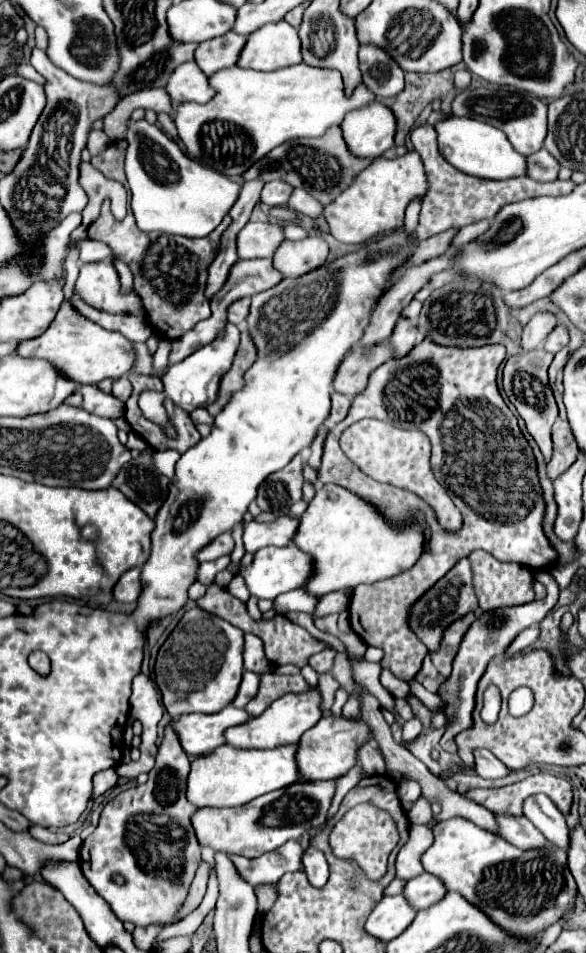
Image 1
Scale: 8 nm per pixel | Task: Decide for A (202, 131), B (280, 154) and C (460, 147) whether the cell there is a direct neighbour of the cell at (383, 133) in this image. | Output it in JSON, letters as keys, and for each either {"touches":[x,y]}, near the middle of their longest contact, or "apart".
{"A":{"touches":[355,109]},"B":{"touches":[349,148]},"C":"apart"}

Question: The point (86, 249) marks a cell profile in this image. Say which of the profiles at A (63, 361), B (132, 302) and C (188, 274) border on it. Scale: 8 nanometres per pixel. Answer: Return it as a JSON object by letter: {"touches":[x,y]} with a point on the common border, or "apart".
{"A":{"touches":[78,252]},"B":{"touches":[96,261]},"C":{"touches":[105,243]}}

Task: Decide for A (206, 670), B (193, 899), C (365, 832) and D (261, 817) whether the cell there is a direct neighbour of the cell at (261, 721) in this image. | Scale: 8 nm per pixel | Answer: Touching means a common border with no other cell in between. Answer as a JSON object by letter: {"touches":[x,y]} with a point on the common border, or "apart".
{"A":"apart","B":"apart","C":"apart","D":"apart"}

